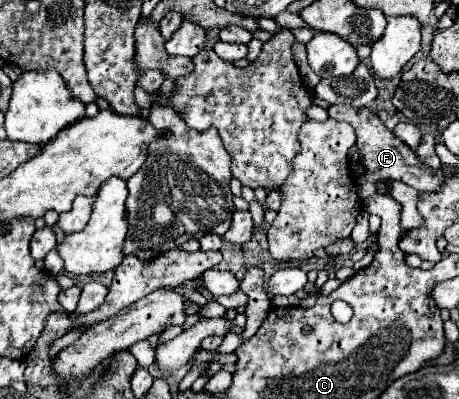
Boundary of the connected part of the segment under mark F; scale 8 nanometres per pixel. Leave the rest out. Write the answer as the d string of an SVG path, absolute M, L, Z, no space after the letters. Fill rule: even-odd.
M331 105L329 117L335 121L345 121L345 123L353 125L353 129L357 133L357 147L361 153L361 165L365 167L365 175L359 181L359 197L361 199L367 199L373 195L377 179L397 179L397 181L411 185L417 191L435 191L439 187L439 183L443 181L443 173L437 169L427 169L427 165L423 165L415 157L415 153L401 139L397 139L379 121L379 117L371 109L351 109L351 105L335 105L335 107Z

